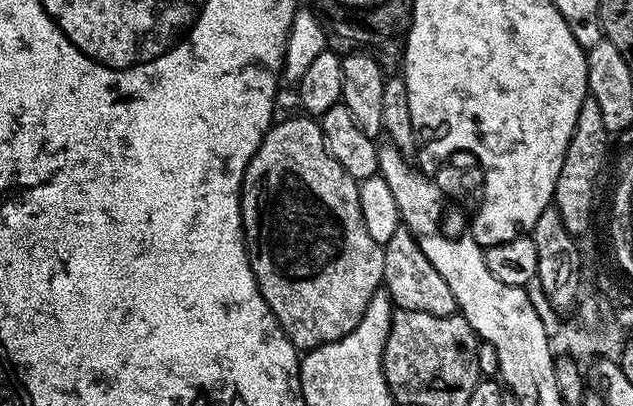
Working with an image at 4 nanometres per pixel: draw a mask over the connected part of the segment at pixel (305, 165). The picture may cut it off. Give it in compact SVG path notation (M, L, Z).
M296 117L272 125L243 178L243 234L259 291L289 341L306 353L357 329L369 301L380 290L385 269L383 244L373 241L361 213L359 183L329 153L318 122Z

